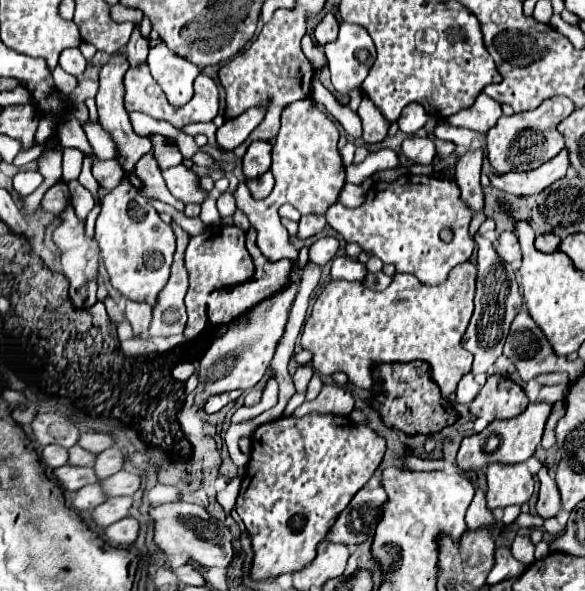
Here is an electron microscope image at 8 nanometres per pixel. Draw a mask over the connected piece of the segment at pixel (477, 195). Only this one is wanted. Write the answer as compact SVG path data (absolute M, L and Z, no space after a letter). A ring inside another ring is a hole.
M482 149L466 151L464 155L458 157L456 161L456 183L462 191L462 199L468 203L468 207L476 213L482 209L484 199L482 199L482 187L480 187L480 167L482 167Z

